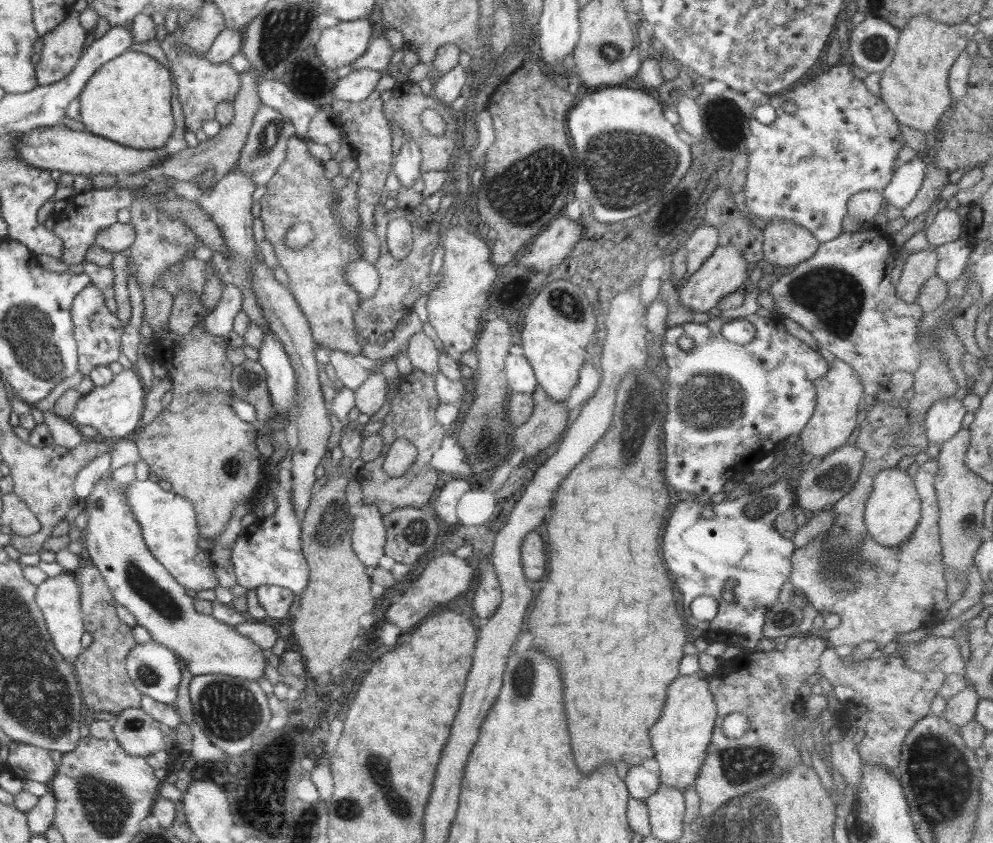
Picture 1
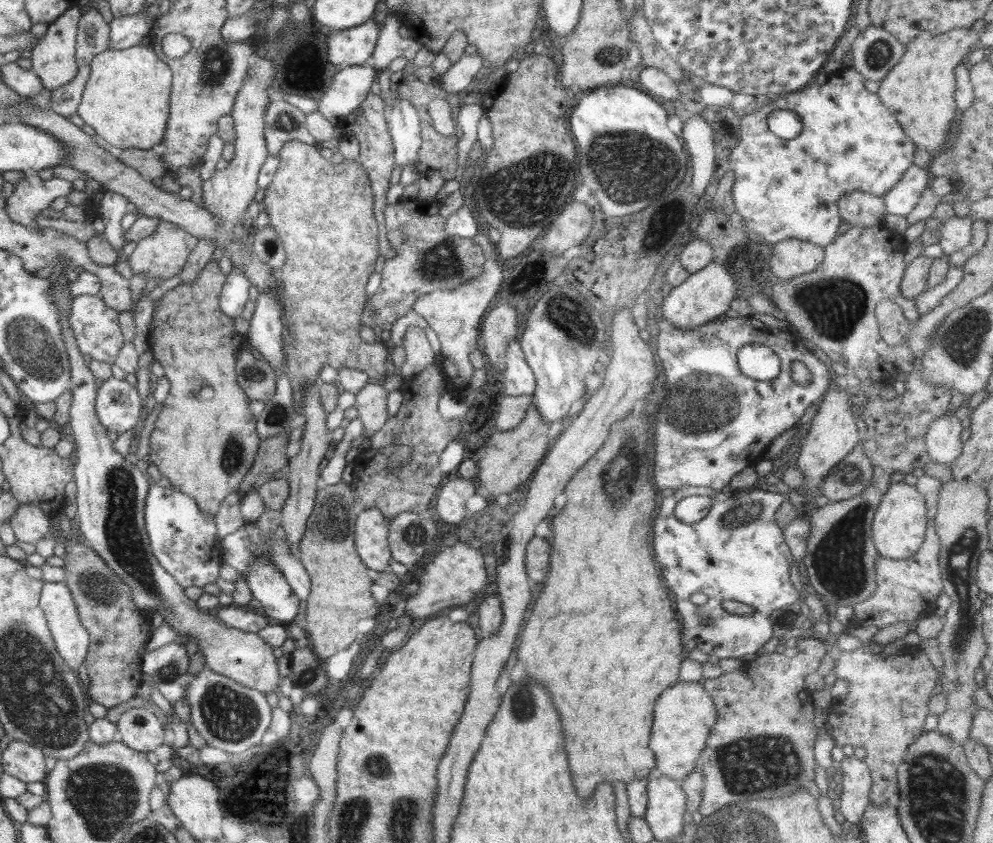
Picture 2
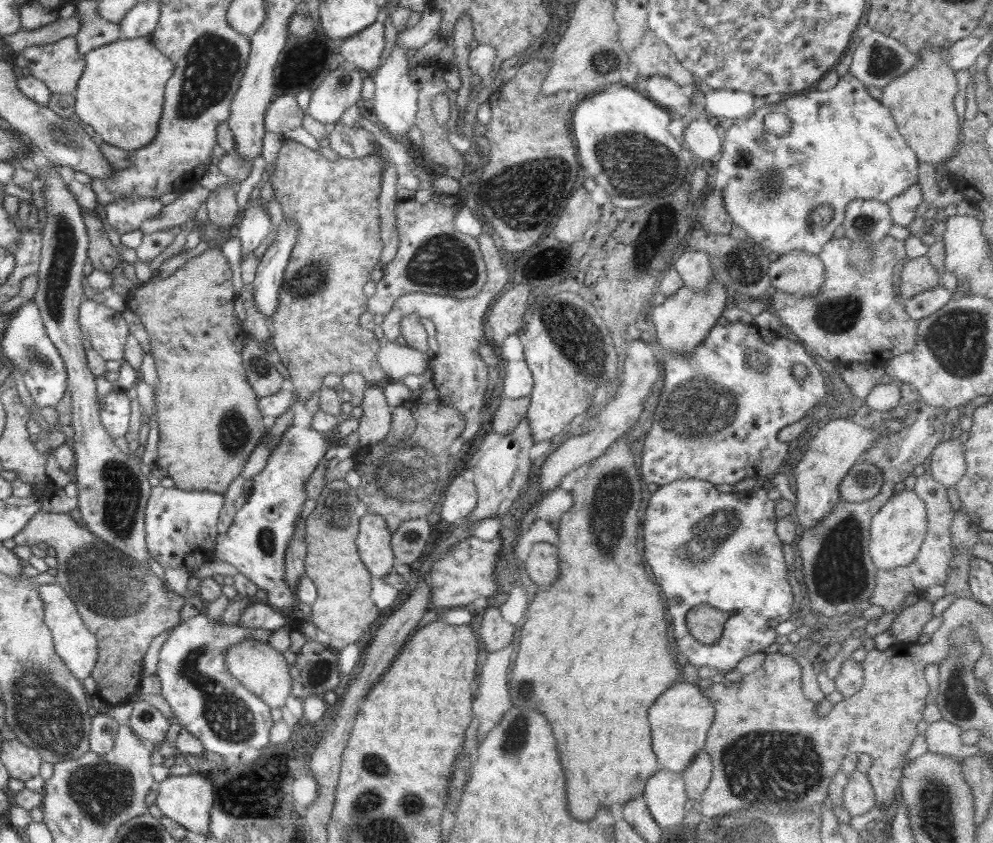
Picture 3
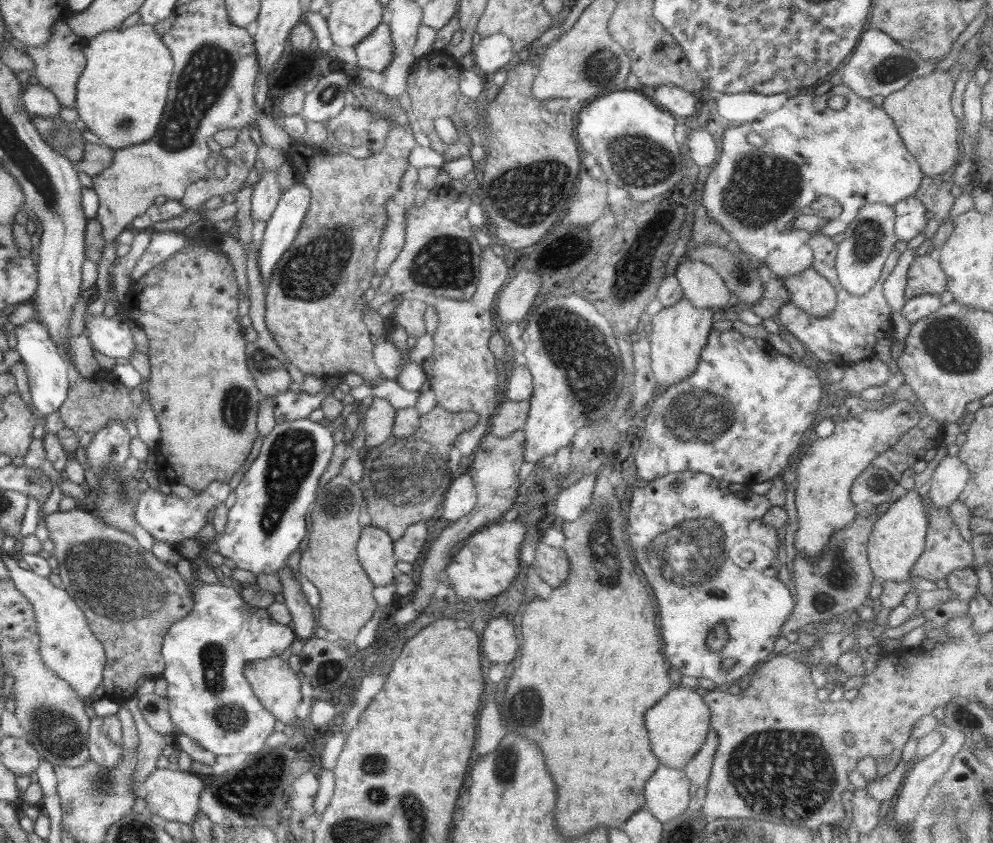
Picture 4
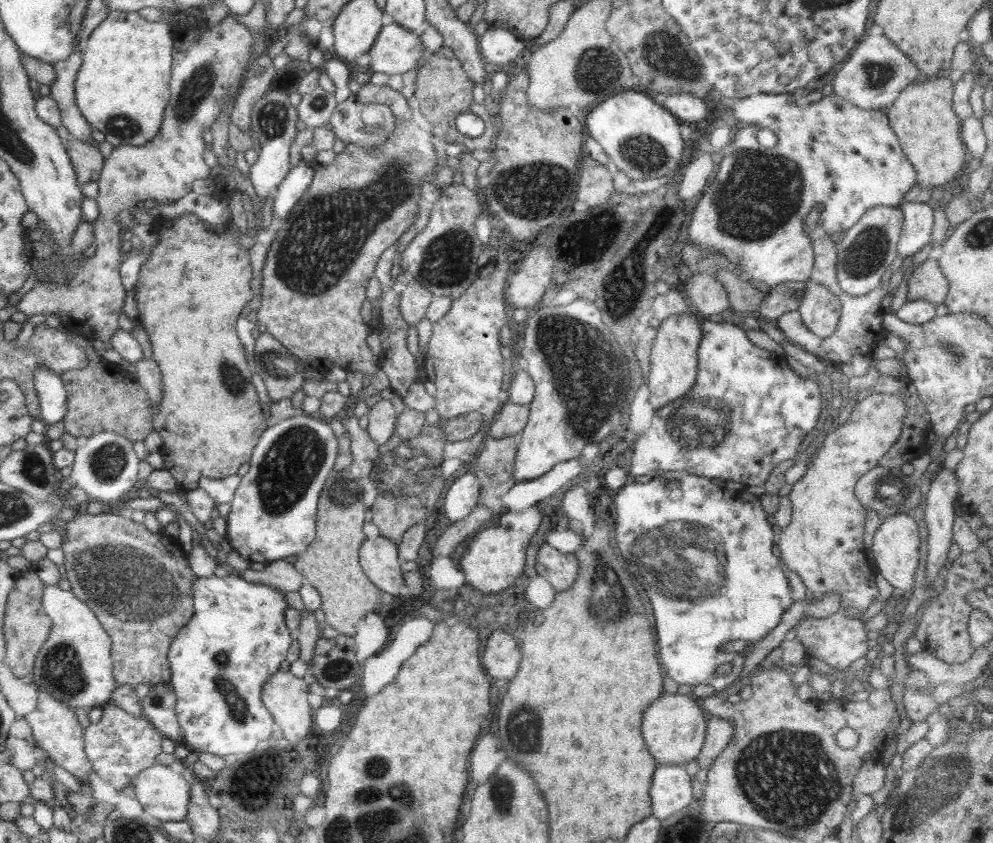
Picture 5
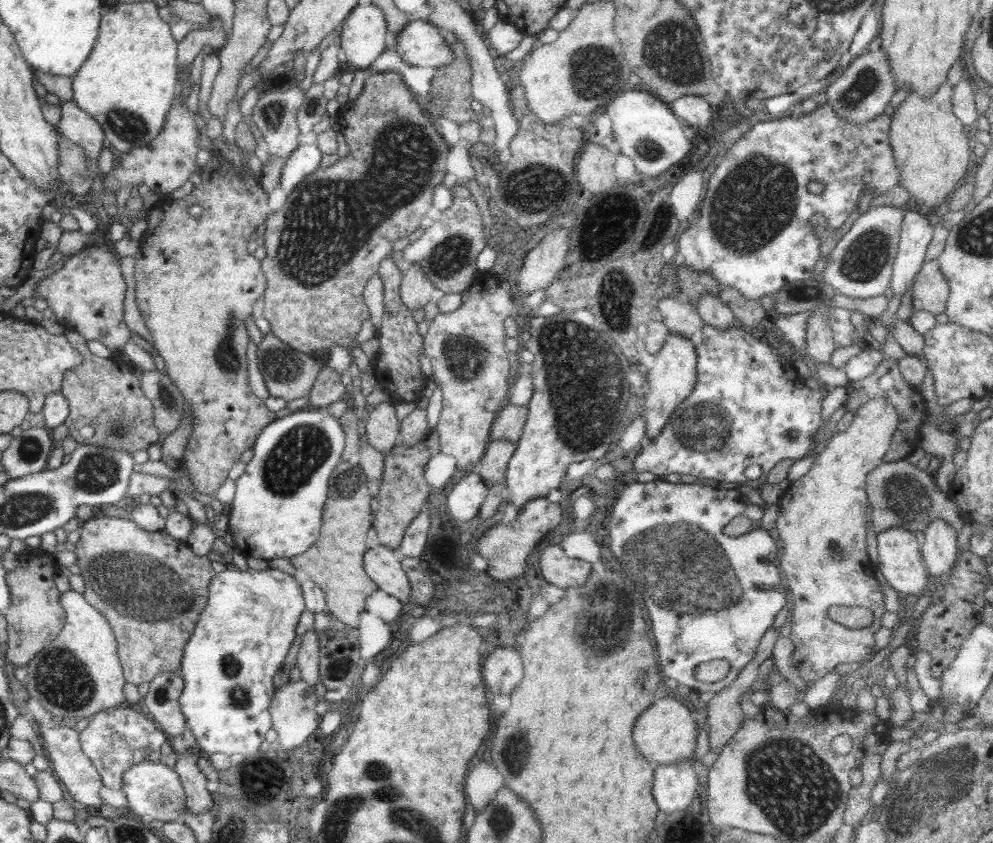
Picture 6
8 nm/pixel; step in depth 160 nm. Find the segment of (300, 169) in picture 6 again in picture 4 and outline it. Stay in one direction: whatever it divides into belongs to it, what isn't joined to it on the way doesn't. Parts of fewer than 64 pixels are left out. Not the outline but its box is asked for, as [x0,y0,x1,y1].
[257,180,311,281]

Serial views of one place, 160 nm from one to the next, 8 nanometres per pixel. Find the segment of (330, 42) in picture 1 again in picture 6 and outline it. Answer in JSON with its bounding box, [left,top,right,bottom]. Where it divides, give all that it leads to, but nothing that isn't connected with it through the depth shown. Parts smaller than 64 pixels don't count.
[393,19,455,67]

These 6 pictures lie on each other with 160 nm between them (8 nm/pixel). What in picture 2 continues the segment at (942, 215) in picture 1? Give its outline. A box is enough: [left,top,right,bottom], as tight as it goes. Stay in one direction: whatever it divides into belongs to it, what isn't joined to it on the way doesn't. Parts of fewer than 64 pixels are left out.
[938,215,972,256]

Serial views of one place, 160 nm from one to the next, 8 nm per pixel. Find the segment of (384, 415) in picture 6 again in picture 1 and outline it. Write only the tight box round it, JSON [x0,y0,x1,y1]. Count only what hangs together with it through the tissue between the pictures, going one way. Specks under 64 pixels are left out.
[354,372,386,416]

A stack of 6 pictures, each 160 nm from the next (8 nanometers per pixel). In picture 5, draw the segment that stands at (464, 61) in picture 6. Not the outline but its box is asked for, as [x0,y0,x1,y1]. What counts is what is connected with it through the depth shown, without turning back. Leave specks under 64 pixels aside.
[414,24,494,152]

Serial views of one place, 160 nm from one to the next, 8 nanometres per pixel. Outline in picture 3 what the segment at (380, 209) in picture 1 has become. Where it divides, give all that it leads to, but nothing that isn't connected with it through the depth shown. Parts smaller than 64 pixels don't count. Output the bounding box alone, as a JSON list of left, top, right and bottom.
[367,193,488,316]

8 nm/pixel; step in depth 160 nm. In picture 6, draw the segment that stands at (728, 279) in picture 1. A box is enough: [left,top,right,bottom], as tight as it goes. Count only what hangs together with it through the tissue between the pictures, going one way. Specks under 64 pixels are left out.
[645,333,697,443]

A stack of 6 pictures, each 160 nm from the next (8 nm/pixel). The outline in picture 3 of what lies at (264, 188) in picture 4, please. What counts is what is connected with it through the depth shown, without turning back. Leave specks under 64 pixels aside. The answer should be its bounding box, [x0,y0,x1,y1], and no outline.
[234,203,271,257]

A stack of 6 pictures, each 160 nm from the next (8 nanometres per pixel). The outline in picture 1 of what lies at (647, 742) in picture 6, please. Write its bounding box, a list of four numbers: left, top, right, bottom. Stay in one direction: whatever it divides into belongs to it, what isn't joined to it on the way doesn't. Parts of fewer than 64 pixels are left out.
[650,675,716,792]

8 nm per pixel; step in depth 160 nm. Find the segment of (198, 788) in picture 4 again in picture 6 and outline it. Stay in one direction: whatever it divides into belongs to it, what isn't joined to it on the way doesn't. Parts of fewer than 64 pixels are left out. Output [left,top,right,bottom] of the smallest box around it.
[122,760,185,824]

